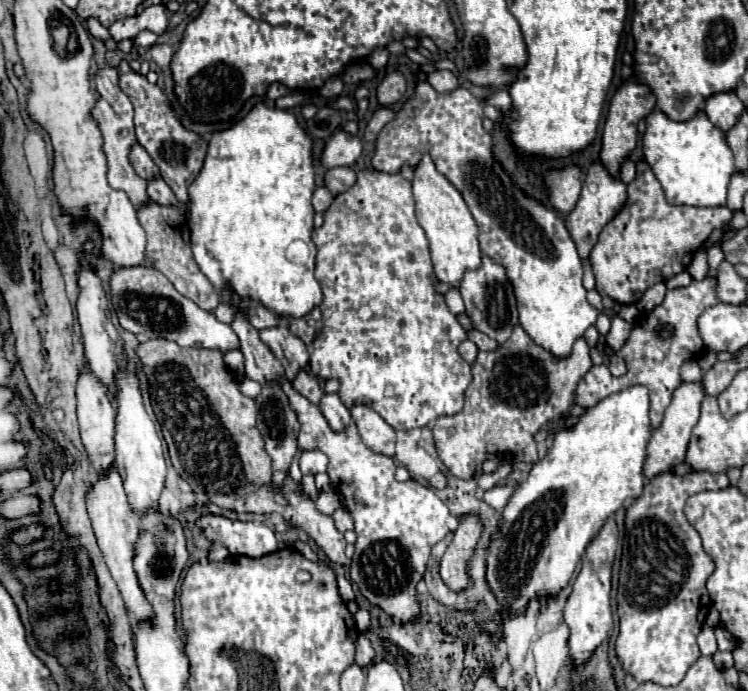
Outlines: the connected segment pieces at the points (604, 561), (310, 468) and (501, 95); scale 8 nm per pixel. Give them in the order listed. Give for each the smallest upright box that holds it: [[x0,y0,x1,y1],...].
[[562,517,618,669],[300,449,328,473],[485,89,512,111]]

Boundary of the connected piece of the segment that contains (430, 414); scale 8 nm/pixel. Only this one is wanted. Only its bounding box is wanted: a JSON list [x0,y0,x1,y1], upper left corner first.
[310,169,472,431]

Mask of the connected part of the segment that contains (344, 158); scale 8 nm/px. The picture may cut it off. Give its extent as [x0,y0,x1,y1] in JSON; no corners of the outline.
[322,131,362,169]

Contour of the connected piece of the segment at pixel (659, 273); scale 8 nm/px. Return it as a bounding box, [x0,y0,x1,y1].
[590,161,732,303]

